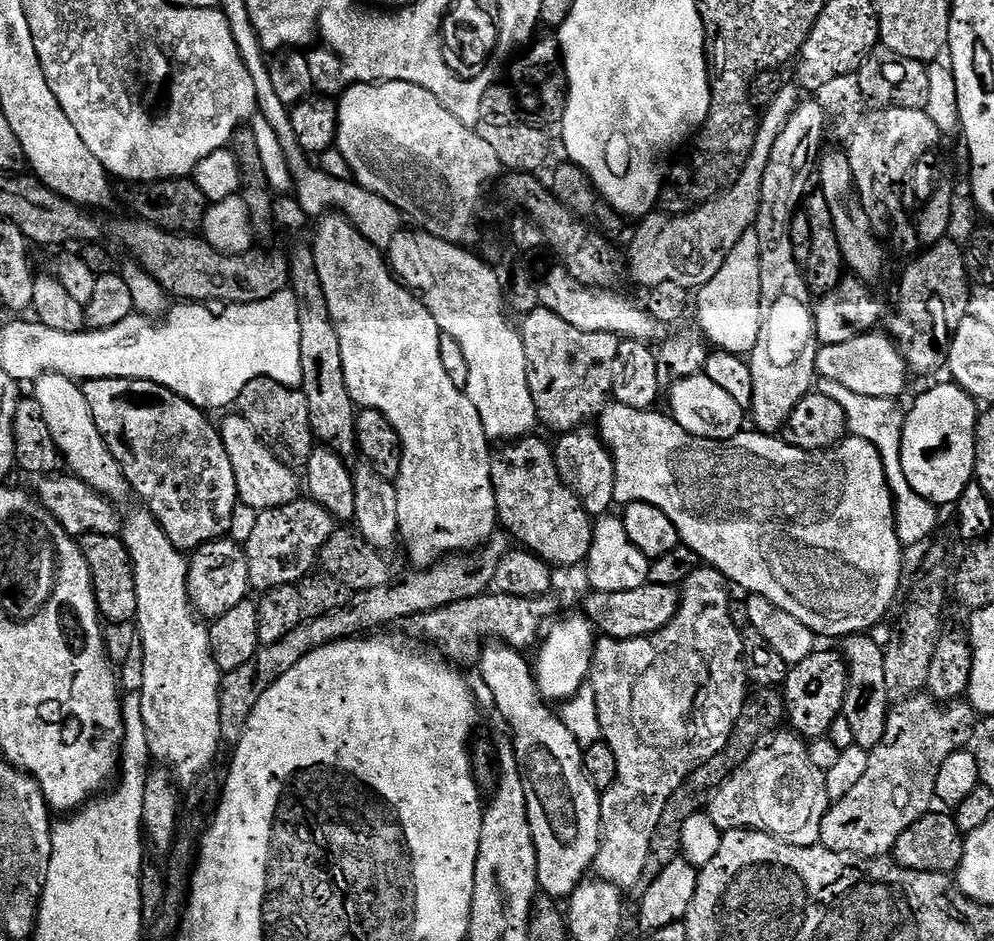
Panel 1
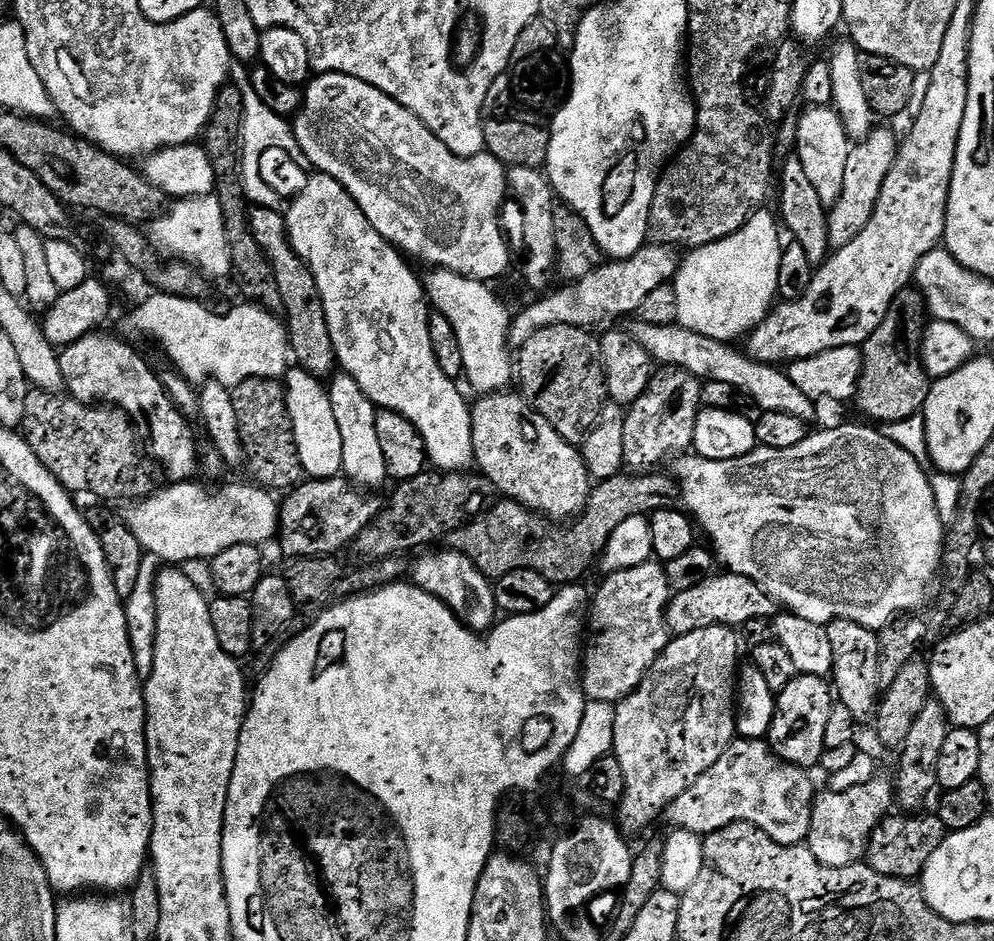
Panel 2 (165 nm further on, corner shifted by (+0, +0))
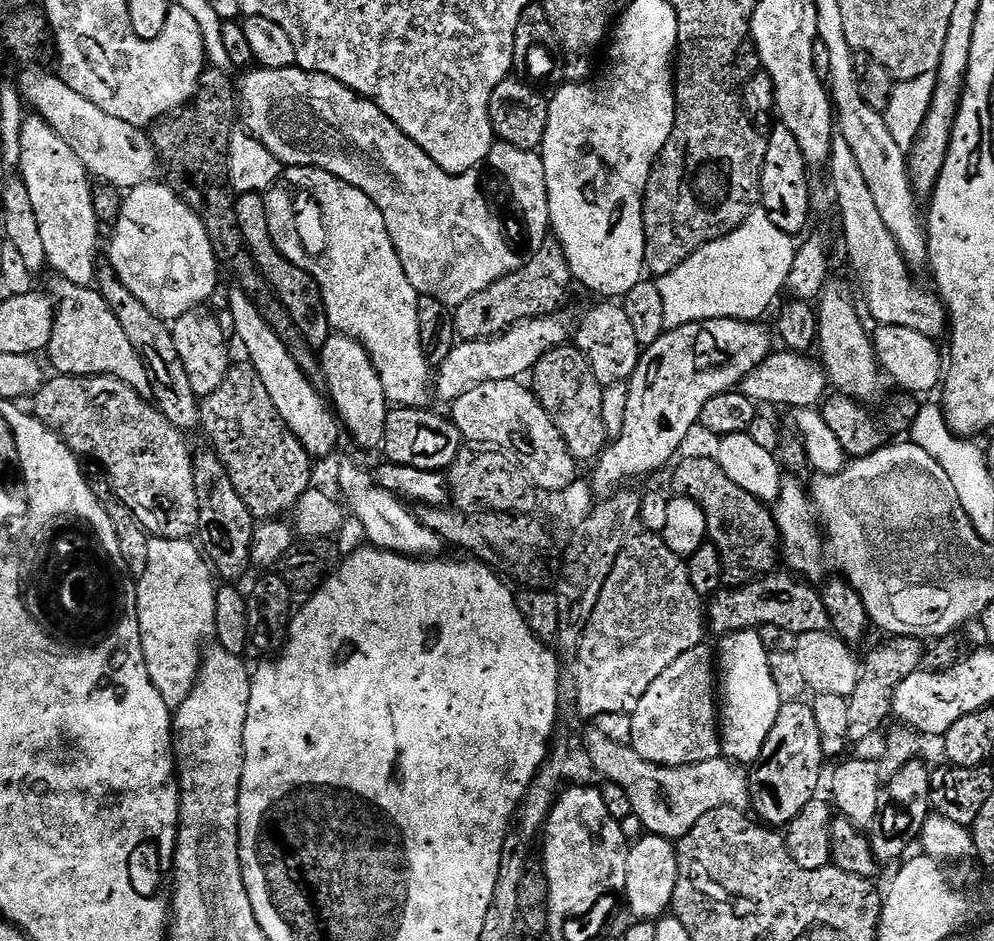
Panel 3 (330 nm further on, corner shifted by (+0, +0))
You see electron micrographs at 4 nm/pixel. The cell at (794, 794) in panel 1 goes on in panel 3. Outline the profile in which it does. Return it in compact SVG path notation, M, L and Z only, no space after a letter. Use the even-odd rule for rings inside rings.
M592 730L584 740L588 760L592 768L607 783L622 786L630 798L632 816L642 822L644 832L678 842L690 830L698 818L719 808L749 807L748 772L727 758L707 760L681 768L663 768L646 762L627 744L610 742L606 734Z

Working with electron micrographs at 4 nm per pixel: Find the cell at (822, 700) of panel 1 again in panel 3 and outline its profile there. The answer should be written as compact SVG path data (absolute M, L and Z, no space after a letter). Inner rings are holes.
M804 700L781 703L774 730L770 730L762 754L748 772L748 798L755 819L768 826L791 824L810 801L817 799L824 763L822 738L818 738L818 721L814 719L811 703Z

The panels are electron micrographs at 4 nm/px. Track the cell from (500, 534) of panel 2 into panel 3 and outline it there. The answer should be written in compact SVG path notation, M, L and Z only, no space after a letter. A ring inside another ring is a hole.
M715 455L688 456L682 460L671 469L671 495L685 496L702 506L702 514L706 514L708 540L718 546L718 554L722 554L725 585L729 588L741 588L751 580L759 580L761 576L775 573L776 560L778 564L782 549L780 532L776 528L776 520L769 505L754 498L754 494L742 490L738 482L732 481L726 475L726 470L722 470Z

